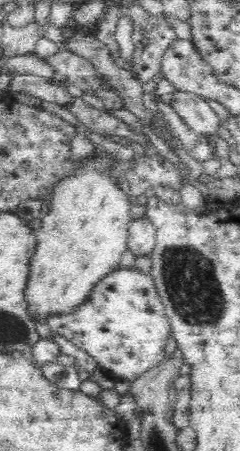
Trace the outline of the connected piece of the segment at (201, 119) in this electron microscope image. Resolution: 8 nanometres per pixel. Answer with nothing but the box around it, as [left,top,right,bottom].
[171,89,220,140]

